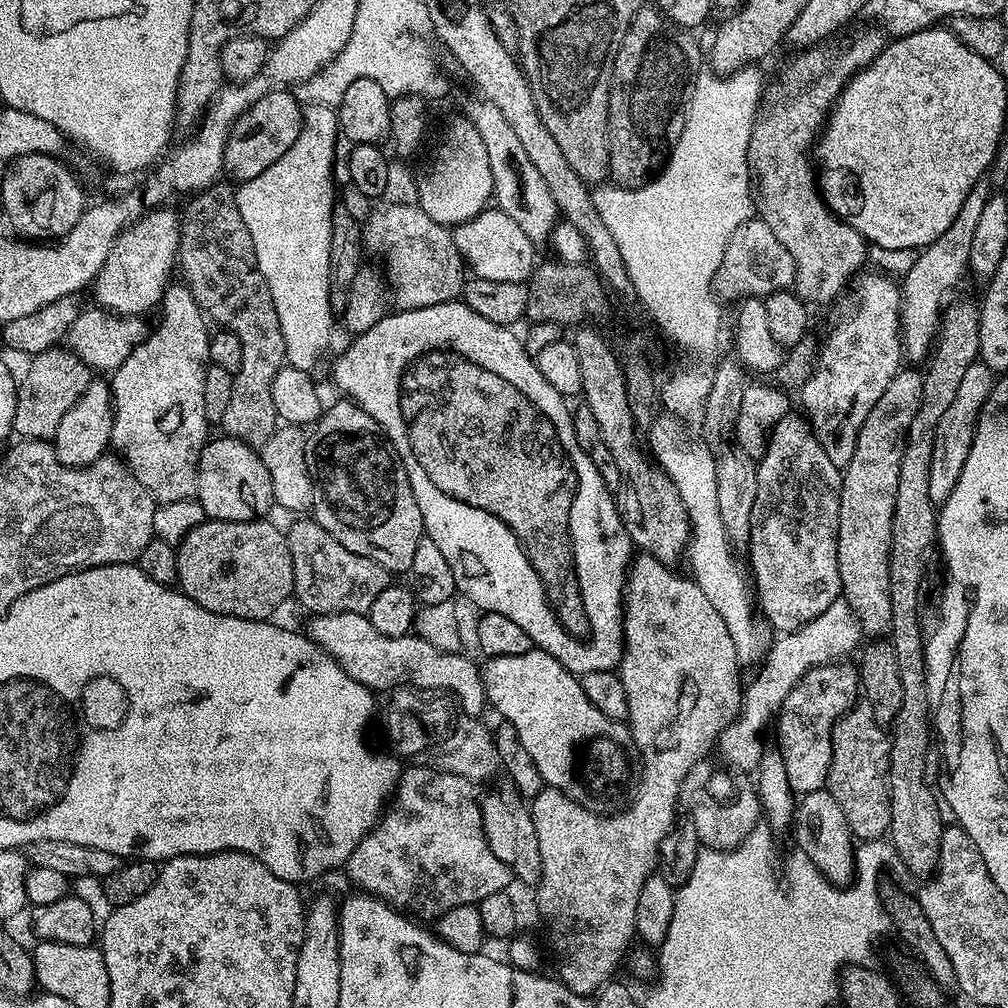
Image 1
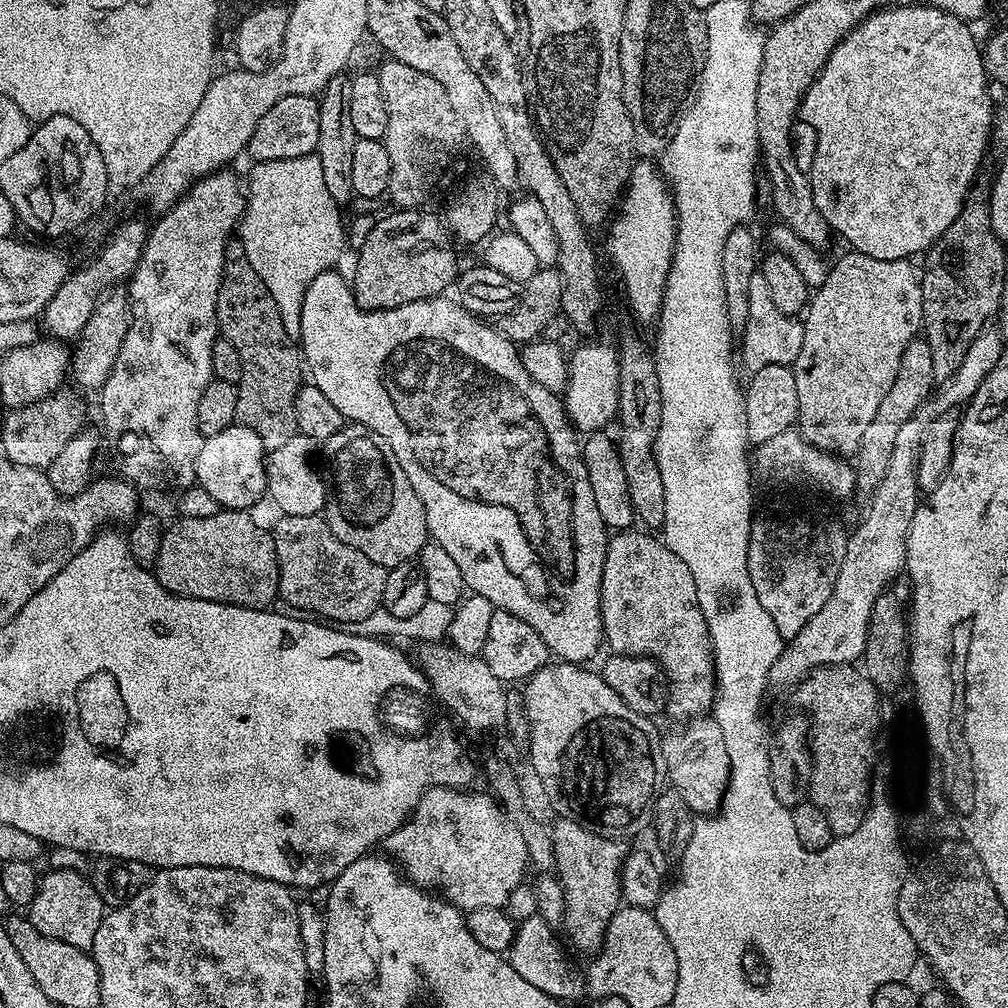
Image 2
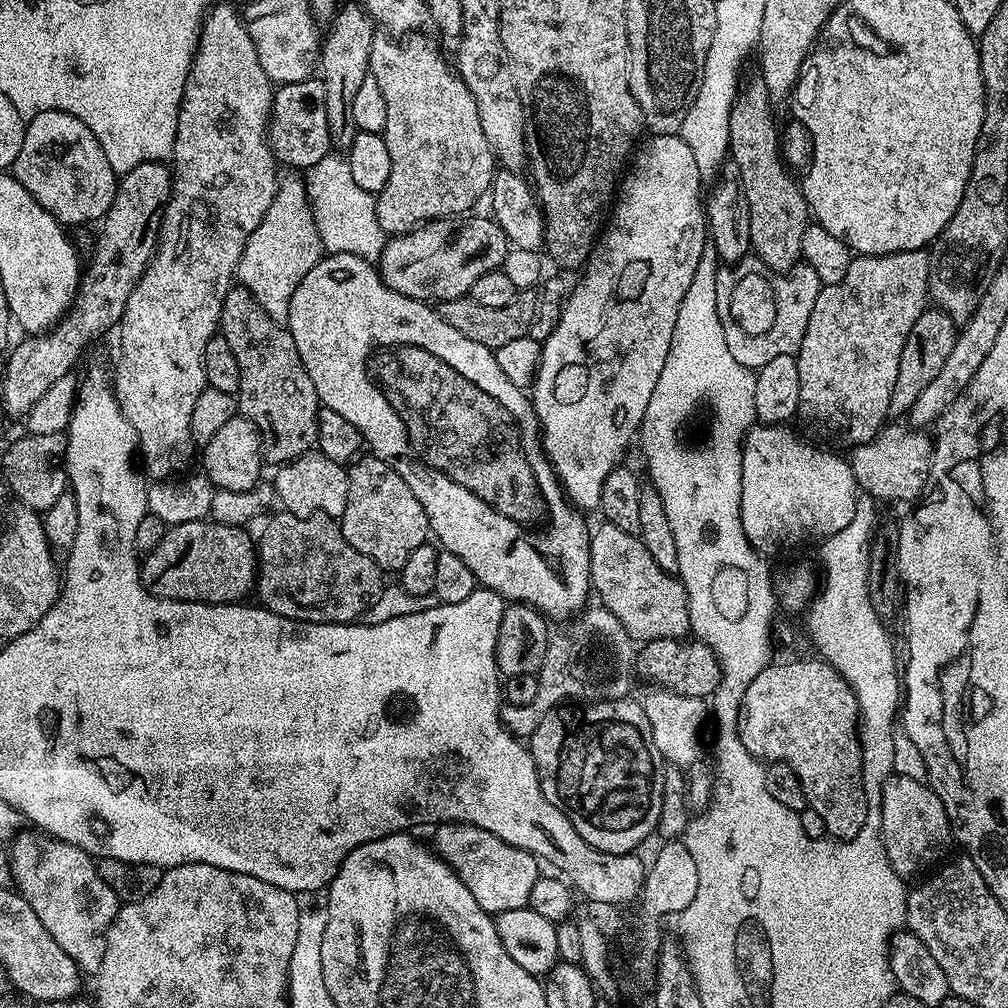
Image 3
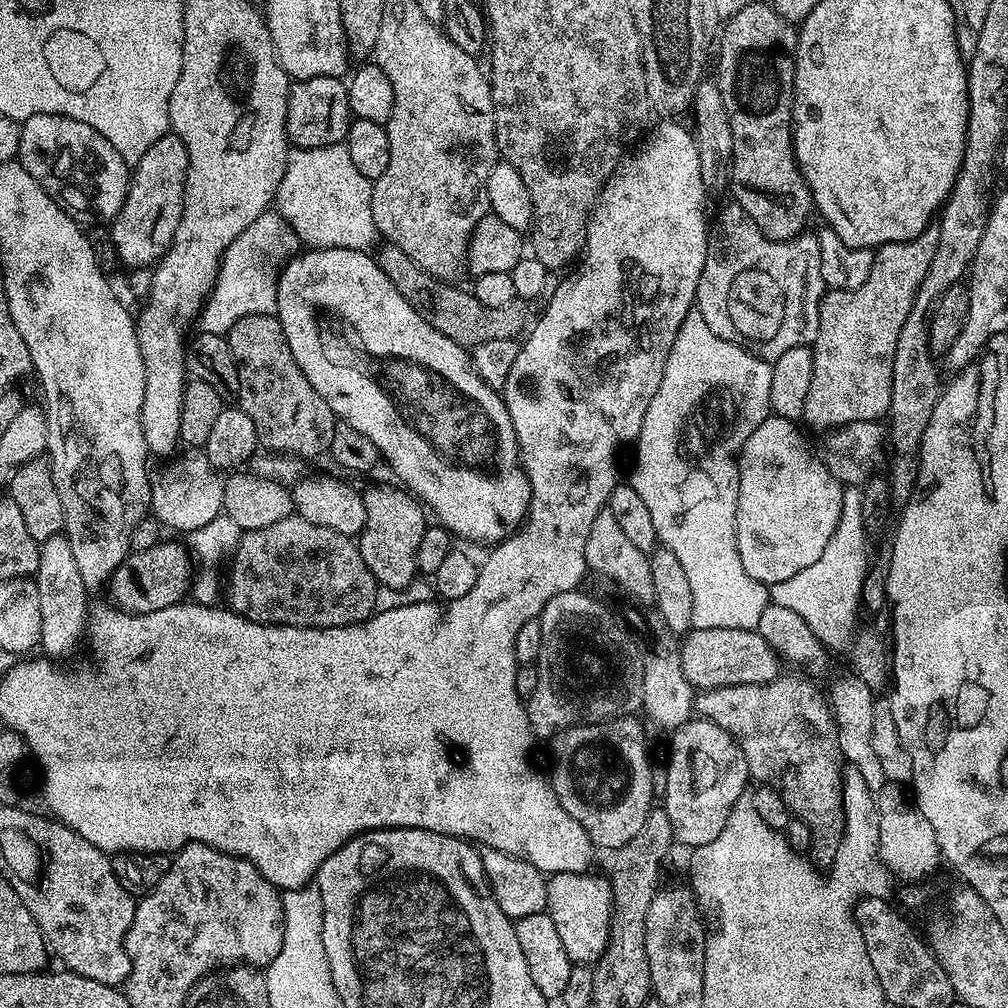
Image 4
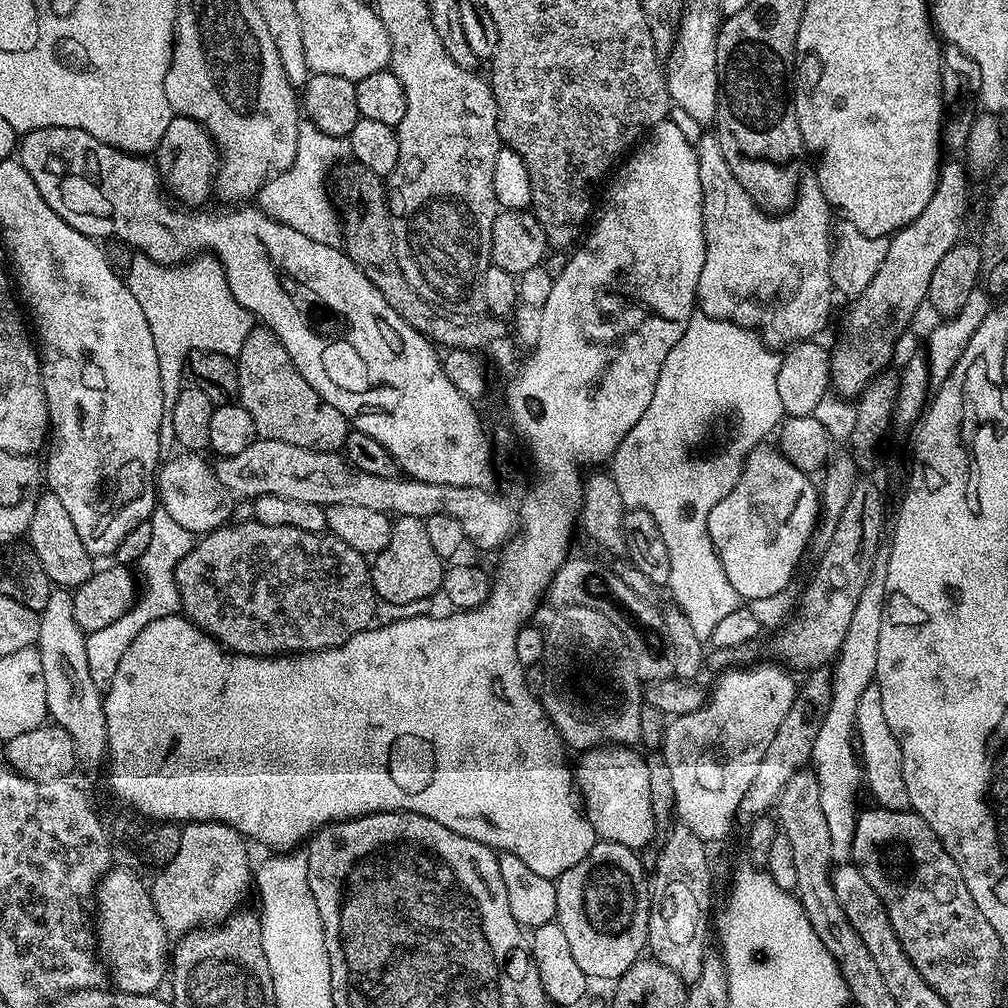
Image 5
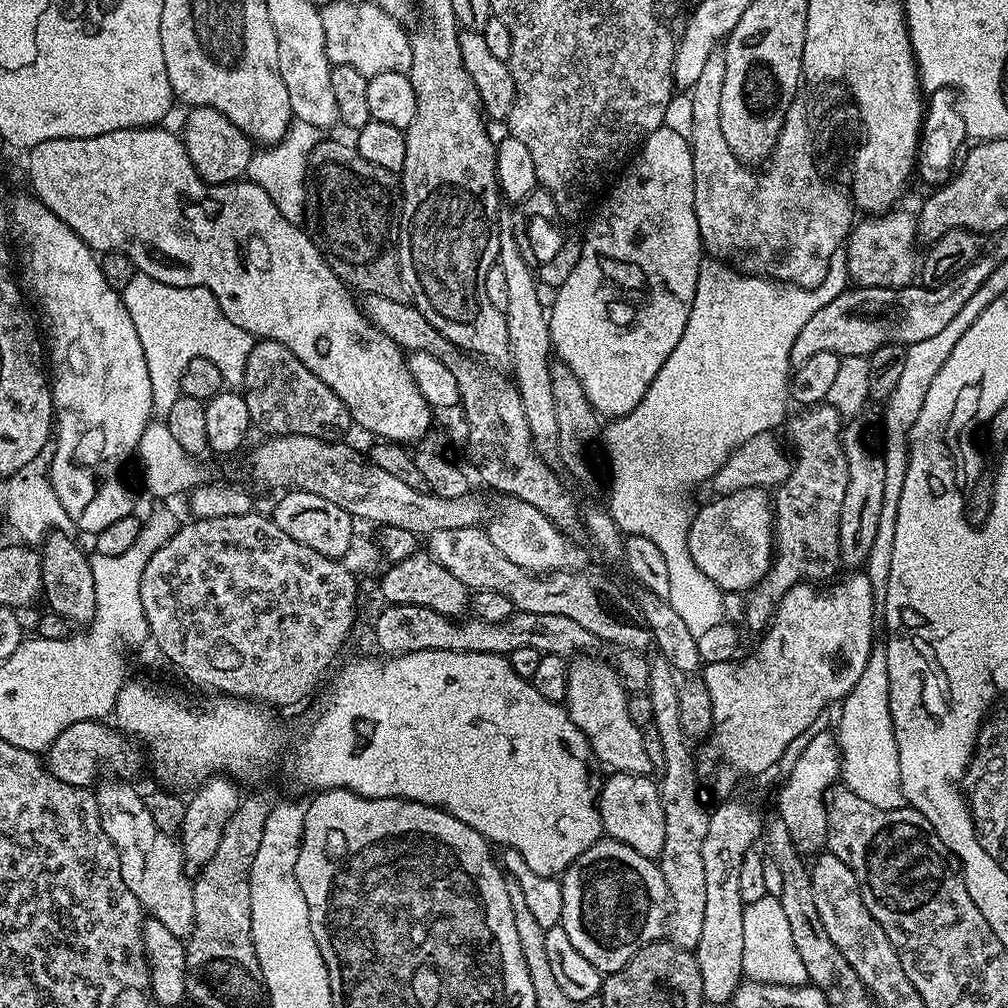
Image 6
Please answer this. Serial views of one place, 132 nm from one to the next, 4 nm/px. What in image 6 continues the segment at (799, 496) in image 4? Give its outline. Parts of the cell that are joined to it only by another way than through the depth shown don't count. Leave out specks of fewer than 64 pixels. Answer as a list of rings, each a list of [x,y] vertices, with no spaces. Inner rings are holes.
[[[747,488],[746,490],[738,490],[729,496],[716,496],[705,506],[704,509],[697,511],[692,518],[692,525],[688,531],[688,549],[690,550],[690,558],[694,558],[694,566],[698,566],[698,570],[702,570],[702,574],[706,574],[706,578],[710,578],[716,585],[725,592],[747,593],[772,566],[772,557],[774,555],[774,504],[770,499],[769,493],[763,488]]]

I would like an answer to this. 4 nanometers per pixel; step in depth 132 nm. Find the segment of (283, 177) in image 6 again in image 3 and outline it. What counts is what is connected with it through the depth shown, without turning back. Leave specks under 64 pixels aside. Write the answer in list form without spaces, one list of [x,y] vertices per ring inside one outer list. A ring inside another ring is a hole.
[[[329,154],[307,169],[304,181],[321,247],[330,254],[352,254],[363,261],[377,263],[388,238],[378,224],[375,195],[362,189],[351,177],[347,159]]]

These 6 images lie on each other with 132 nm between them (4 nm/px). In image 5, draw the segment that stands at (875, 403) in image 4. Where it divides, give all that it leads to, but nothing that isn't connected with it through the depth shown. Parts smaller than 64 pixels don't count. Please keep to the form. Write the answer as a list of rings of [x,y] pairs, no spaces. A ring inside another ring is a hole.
[[[945,163],[940,169],[934,198],[926,210],[901,228],[888,241],[886,258],[878,266],[870,286],[851,301],[844,316],[844,340],[830,352],[832,362],[831,387],[841,397],[856,398],[868,387],[879,372],[889,367],[892,351],[896,348],[896,335],[912,320],[912,315],[928,299],[930,277],[942,254],[961,243],[960,231],[964,228],[963,216],[968,212],[968,176],[965,165]]]

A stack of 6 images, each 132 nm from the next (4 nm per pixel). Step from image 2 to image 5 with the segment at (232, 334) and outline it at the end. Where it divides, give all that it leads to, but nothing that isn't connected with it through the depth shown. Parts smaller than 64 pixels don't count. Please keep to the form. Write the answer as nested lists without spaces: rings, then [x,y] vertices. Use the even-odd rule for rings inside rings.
[[[254,326],[242,342],[242,350],[234,358],[238,370],[238,402],[254,418],[257,437],[274,442],[290,442],[306,450],[334,452],[343,449],[350,431],[348,419],[330,402],[326,402],[298,374],[298,366],[286,354],[286,346],[267,326]]]

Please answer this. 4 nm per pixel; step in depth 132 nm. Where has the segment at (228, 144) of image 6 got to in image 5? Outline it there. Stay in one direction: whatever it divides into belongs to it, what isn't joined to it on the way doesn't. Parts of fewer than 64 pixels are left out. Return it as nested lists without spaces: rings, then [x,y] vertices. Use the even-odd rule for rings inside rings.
[[[173,115],[155,150],[154,163],[161,185],[175,203],[192,210],[209,203],[208,195],[213,195],[216,170],[220,166],[220,153],[211,134],[201,124],[185,116]]]

